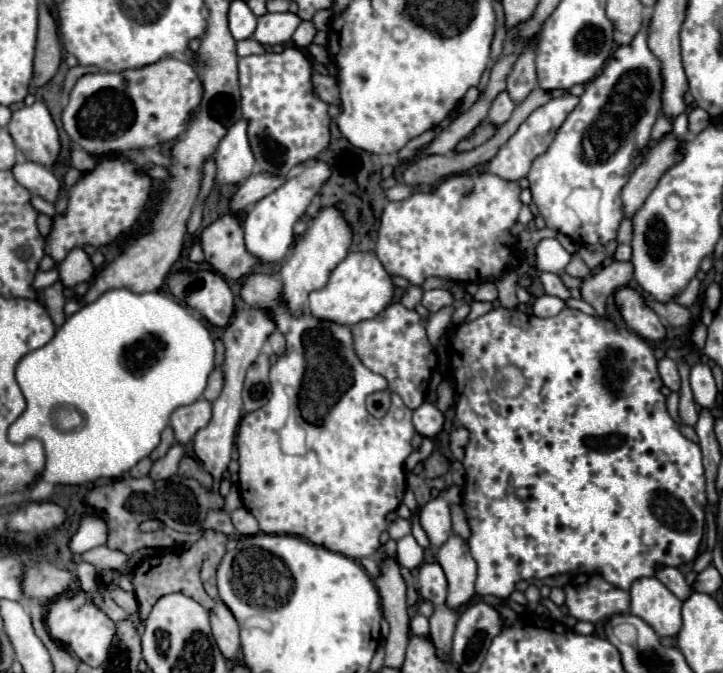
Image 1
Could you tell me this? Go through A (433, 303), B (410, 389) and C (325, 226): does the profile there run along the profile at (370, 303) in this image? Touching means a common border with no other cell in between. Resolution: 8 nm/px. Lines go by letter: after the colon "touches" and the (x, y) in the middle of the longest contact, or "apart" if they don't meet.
A: apart
B: touches (374, 317)
C: touches (328, 281)

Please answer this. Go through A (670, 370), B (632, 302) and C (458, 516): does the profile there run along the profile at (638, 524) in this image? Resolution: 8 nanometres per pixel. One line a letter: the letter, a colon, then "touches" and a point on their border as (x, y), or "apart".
A: touches (658, 372)
B: touches (638, 335)
C: touches (467, 522)

